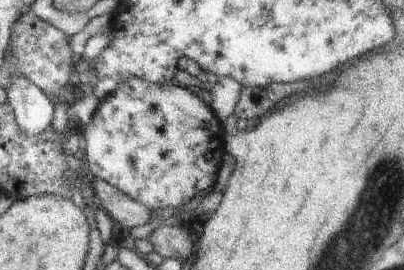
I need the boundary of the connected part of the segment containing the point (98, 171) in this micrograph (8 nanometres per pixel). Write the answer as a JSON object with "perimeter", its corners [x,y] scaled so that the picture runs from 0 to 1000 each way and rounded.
{"perimeter":[[[324,281],[300,296],[285,341],[248,374],[225,452],[205,474],[210,633],[376,781],[386,770],[443,778],[483,726],[505,726],[525,700],[547,611],[547,570],[525,570],[522,526],[542,526],[557,500],[527,407],[463,326],[433,304],[391,315]]]}

